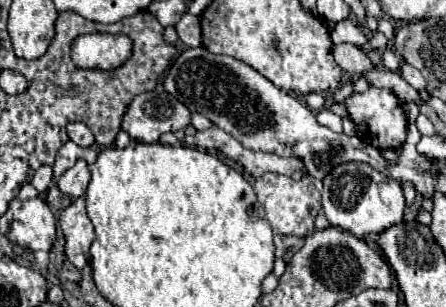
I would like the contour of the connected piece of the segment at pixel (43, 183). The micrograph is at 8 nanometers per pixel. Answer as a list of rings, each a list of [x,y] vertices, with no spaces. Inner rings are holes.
[[[42,165],[32,177],[32,185],[38,189],[38,193],[44,193],[52,185],[52,181],[54,181],[54,177],[52,177],[52,167],[50,165]]]

